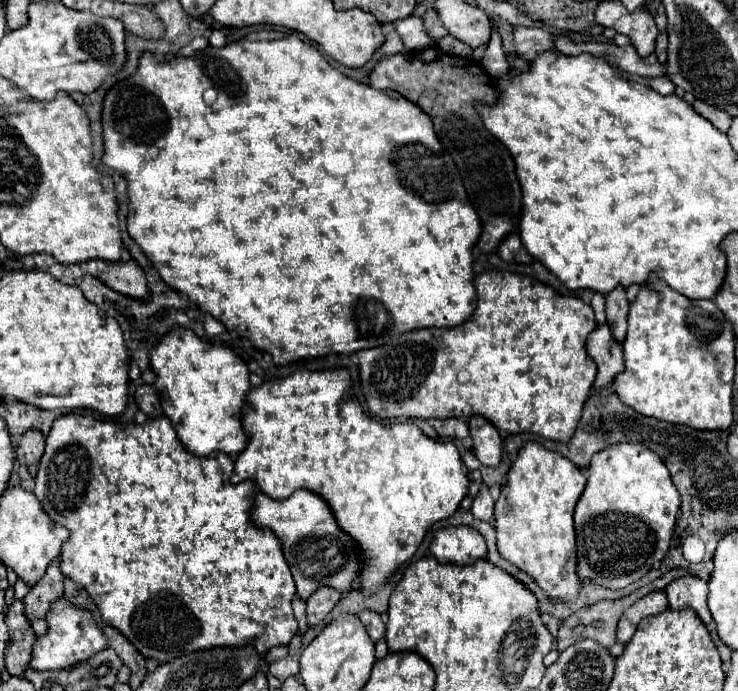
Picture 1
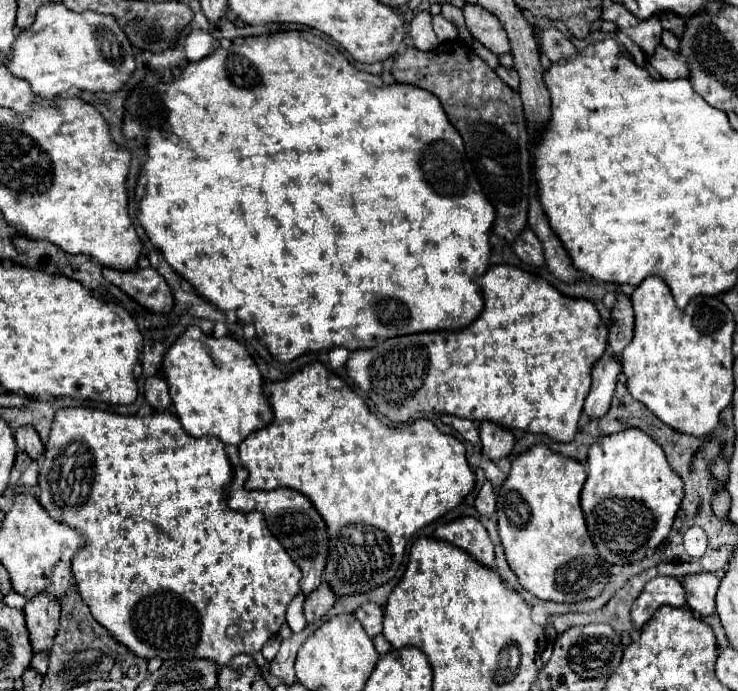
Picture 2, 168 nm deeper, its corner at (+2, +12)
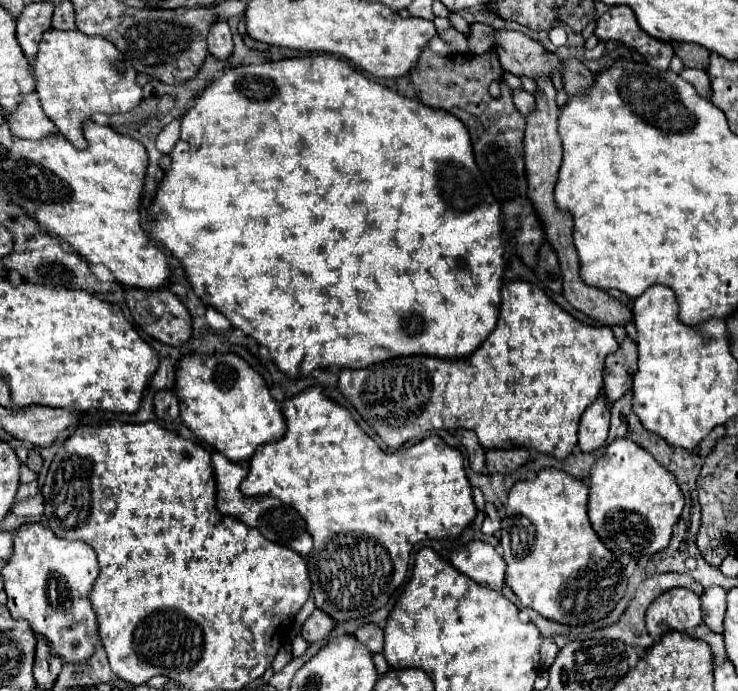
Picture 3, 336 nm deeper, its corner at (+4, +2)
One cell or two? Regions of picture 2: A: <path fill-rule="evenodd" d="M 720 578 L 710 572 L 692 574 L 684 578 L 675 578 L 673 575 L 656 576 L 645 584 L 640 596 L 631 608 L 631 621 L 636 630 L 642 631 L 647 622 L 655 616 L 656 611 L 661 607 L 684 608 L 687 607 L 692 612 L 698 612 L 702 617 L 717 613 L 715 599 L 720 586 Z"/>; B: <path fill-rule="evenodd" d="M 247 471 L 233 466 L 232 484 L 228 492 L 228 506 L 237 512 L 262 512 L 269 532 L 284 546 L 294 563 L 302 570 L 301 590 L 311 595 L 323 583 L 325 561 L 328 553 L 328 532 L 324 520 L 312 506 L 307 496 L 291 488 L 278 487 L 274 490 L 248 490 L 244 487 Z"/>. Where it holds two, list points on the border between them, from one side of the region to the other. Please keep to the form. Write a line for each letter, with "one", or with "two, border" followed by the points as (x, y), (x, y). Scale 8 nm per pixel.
A: two, border (682, 579), (682, 585), (686, 592), (687, 606)
B: one

